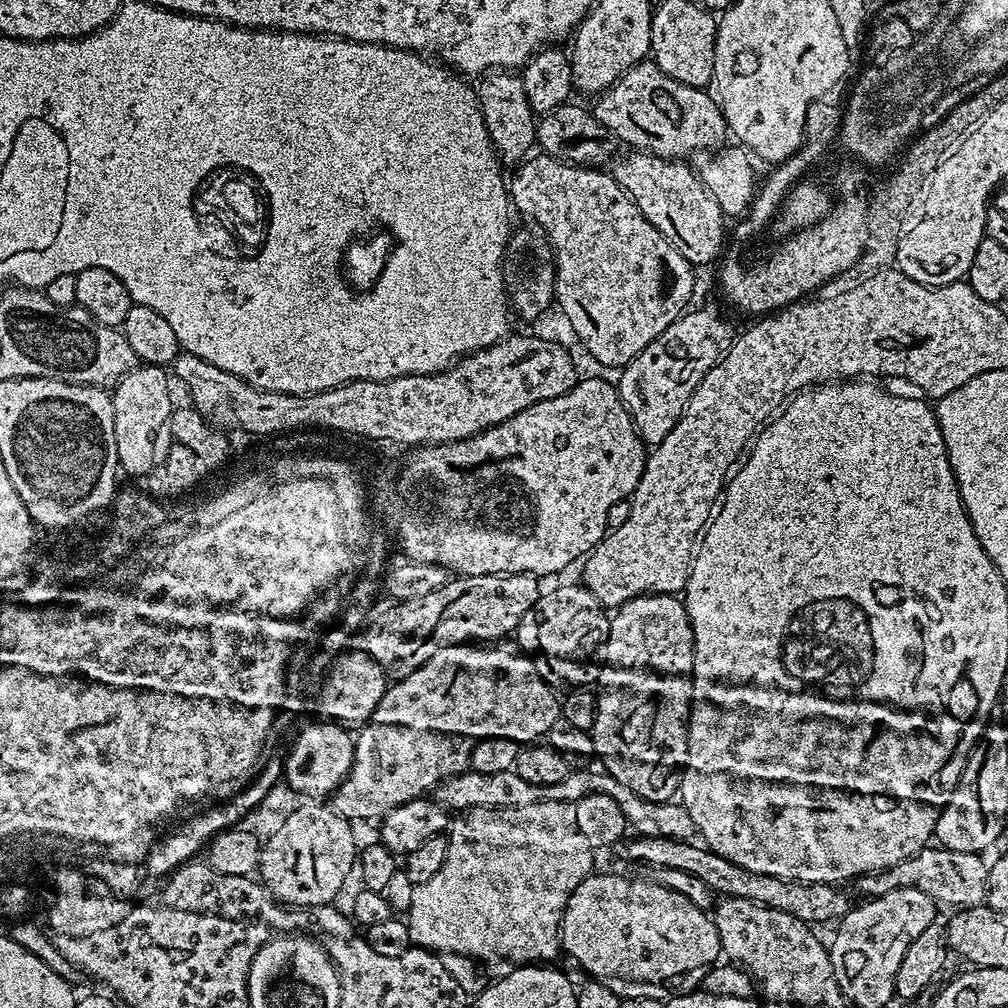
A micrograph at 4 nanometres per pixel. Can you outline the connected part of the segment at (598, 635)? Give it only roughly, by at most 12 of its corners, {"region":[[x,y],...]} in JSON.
{"region":[[583,583],[547,589],[514,640],[548,684],[588,686],[609,613]]}

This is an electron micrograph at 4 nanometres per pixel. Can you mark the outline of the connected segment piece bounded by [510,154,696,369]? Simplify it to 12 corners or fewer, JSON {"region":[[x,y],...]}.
{"region":[[532,154],[511,203],[598,363],[684,315],[694,265],[611,171]]}

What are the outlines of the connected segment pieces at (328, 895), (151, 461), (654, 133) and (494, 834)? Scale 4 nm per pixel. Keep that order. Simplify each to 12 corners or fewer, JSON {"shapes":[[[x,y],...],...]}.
{"shapes":[[[304,802],[263,841],[258,876],[293,908],[333,903],[353,825]],[[144,364],[111,389],[119,471],[143,478],[172,445],[169,373]],[[647,59],[590,111],[629,149],[680,162],[730,133],[703,88]],[[575,804],[469,808],[413,945],[478,994],[561,955]]]}

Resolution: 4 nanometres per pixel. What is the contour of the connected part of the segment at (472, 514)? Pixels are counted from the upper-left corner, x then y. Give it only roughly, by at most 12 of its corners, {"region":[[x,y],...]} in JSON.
{"region":[[581,379],[414,451],[432,564],[545,578],[646,445]]}

